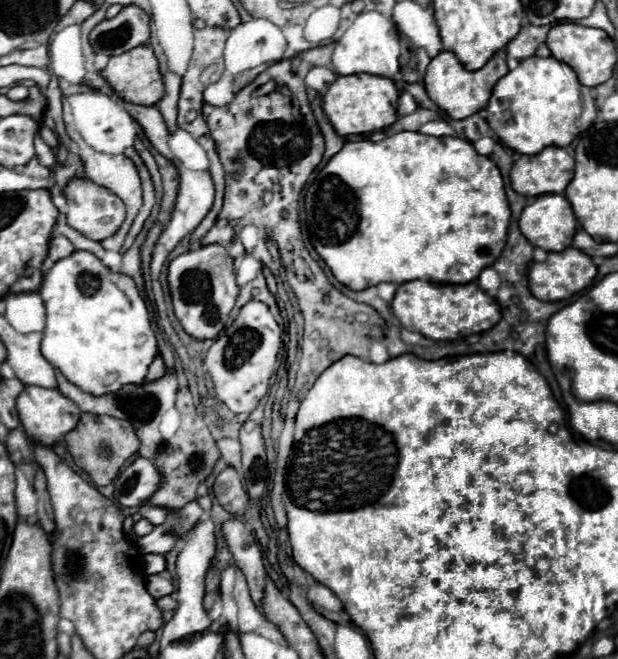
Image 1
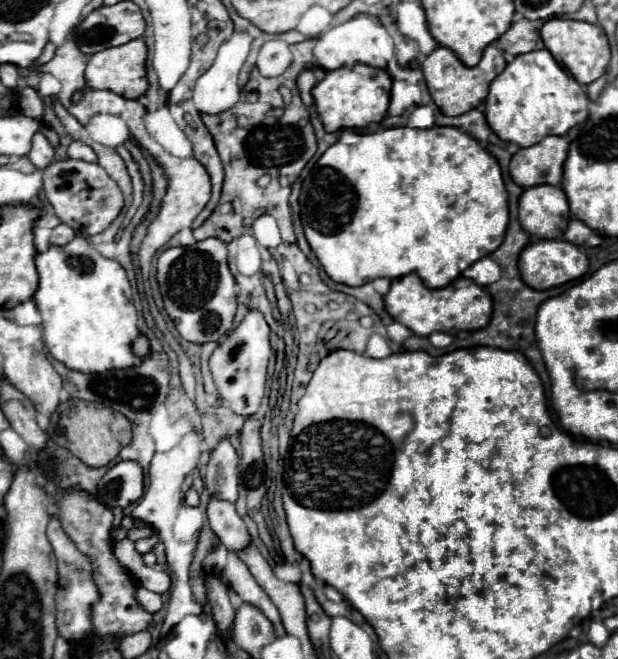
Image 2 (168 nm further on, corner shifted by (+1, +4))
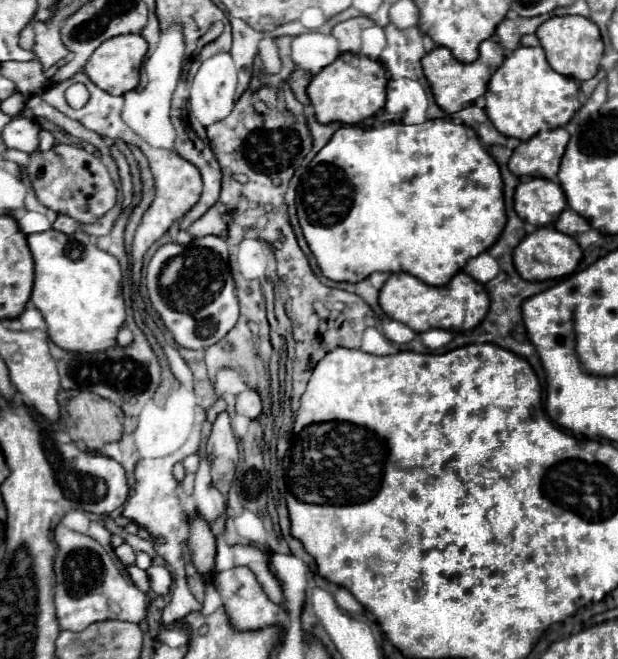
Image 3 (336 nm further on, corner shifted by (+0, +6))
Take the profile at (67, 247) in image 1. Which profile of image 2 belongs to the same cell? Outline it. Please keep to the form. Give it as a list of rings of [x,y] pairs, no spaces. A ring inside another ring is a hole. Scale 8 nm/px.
[[[60,224],[60,226],[56,226],[56,228],[52,230],[50,244],[52,244],[52,246],[66,246],[70,240],[74,240],[74,236],[76,236],[76,232],[74,232],[70,226]]]

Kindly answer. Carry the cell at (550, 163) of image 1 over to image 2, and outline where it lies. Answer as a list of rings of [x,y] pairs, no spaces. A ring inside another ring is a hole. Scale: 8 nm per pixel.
[[[546,136],[542,142],[520,148],[510,162],[510,176],[522,188],[538,184],[560,184],[562,166],[568,156],[568,140],[564,136]]]

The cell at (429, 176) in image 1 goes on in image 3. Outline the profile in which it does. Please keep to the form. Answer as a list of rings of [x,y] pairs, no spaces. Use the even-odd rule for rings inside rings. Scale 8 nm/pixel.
[[[443,118],[427,120],[417,126],[407,126],[403,122],[391,122],[381,128],[341,126],[331,136],[331,140],[319,150],[319,154],[311,160],[309,170],[297,188],[297,216],[299,216],[303,236],[325,278],[337,280],[337,282],[361,282],[373,272],[407,272],[427,282],[429,286],[445,286],[459,270],[465,268],[469,258],[475,258],[475,254],[489,250],[499,238],[507,222],[505,204],[503,204],[503,180],[501,180],[497,162],[481,146],[475,130],[463,124],[453,124],[451,120],[443,120]]]

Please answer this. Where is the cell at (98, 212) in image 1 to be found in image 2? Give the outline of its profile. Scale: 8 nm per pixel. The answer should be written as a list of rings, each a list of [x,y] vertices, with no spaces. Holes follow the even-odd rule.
[[[66,158],[62,162],[54,162],[48,168],[44,168],[42,178],[46,198],[54,206],[56,216],[64,224],[74,228],[74,232],[80,236],[94,236],[104,232],[124,208],[124,196],[118,184],[98,164]]]

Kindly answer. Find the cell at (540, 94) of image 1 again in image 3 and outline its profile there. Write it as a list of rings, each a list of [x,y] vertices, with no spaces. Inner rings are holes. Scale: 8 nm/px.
[[[519,46],[511,52],[509,58],[495,70],[485,92],[485,112],[491,118],[493,126],[505,134],[519,140],[533,138],[539,130],[553,130],[565,126],[573,114],[579,110],[579,82],[557,74],[545,60],[541,48]]]

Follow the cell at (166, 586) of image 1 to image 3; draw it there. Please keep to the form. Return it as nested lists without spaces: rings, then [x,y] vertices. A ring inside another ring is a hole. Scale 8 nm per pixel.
[[[149,566],[147,576],[149,576],[149,582],[151,582],[151,590],[157,596],[163,596],[163,594],[169,592],[171,574],[169,574],[169,570],[165,566]]]

